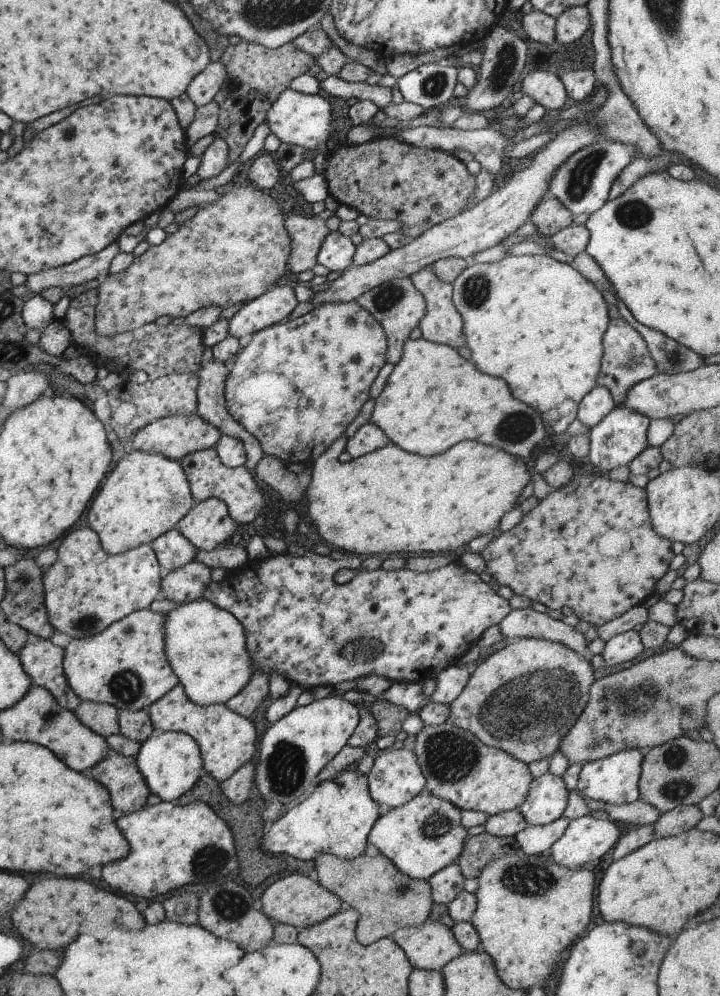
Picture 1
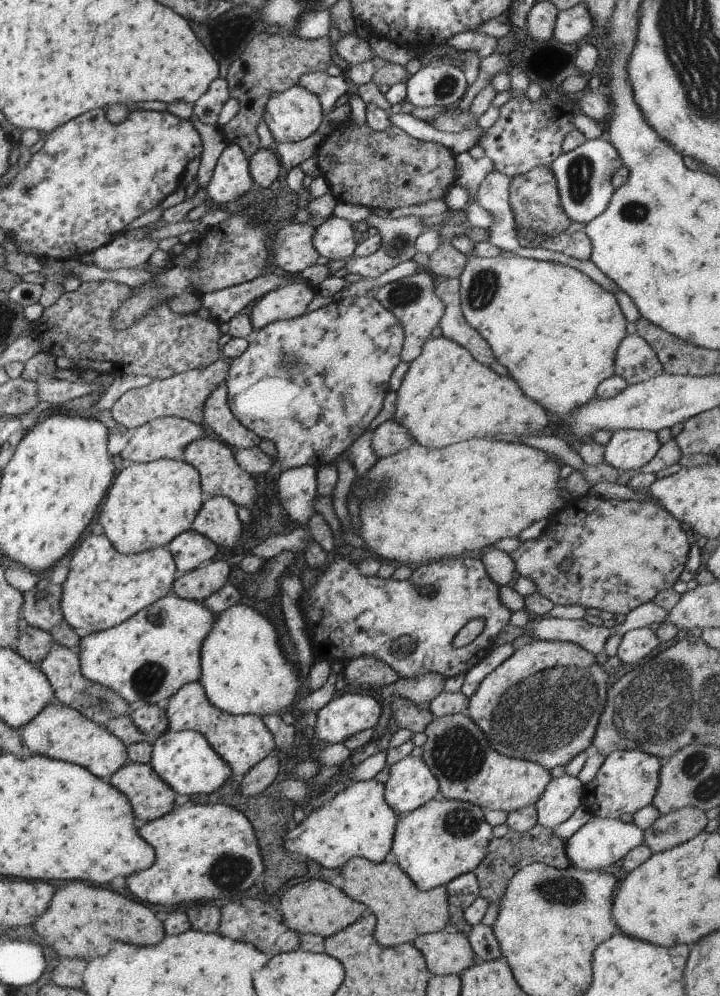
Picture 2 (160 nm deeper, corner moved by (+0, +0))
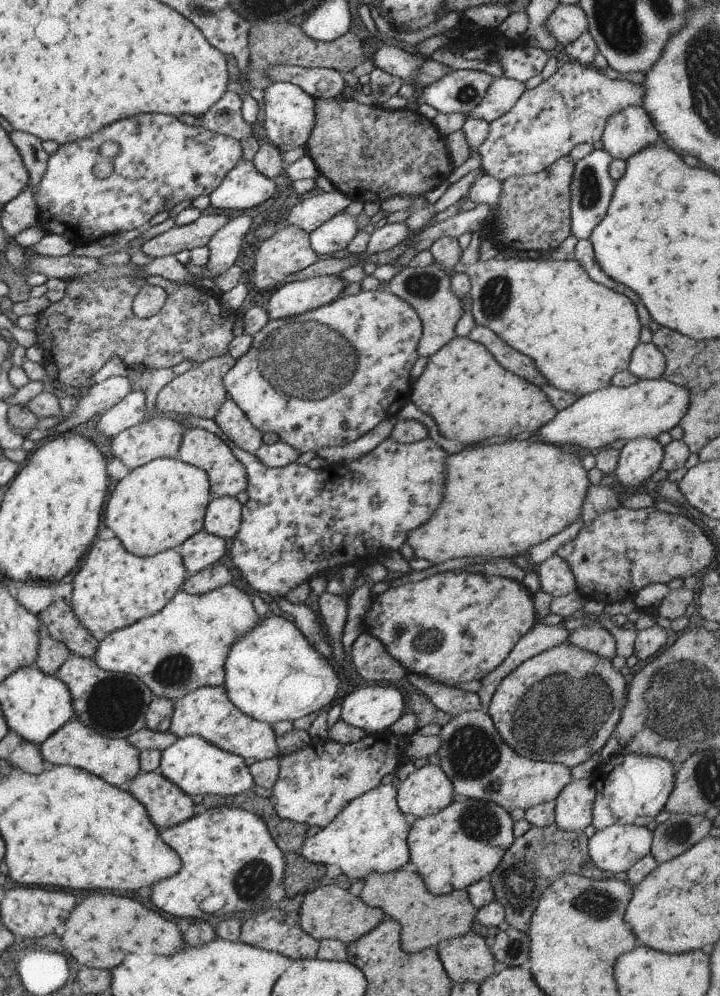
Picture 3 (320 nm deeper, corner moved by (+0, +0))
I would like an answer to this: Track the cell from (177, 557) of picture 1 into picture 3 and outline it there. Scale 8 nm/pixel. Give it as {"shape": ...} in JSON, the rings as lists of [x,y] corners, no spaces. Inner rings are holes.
{"shape":[[[204,531],[195,532],[179,544],[177,552],[187,575],[191,575],[218,562],[225,554],[225,540]]]}

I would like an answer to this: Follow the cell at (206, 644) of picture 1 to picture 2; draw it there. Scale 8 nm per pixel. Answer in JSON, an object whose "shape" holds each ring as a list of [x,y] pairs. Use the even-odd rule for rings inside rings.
{"shape":[[[249,603],[230,606],[215,614],[211,628],[209,628],[209,634],[199,644],[201,648],[199,648],[197,684],[201,684],[209,704],[213,704],[213,707],[218,710],[233,715],[253,714],[261,717],[265,714],[278,714],[279,710],[289,708],[293,702],[299,699],[299,696],[309,695],[313,690],[317,690],[321,684],[325,684],[325,680],[330,674],[329,662],[315,663],[305,674],[305,678],[301,678],[295,664],[283,656],[281,646],[277,644],[277,634],[276,625],[257,610],[252,609]]]}

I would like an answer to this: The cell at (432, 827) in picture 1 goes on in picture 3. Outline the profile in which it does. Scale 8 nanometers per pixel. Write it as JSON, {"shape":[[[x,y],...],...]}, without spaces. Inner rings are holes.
{"shape":[[[454,797],[451,804],[445,806],[441,812],[432,816],[410,819],[405,840],[409,850],[409,862],[415,865],[415,872],[425,884],[425,890],[433,896],[449,894],[455,890],[465,889],[473,882],[488,878],[514,840],[511,832],[513,820],[507,813],[497,804]]]}

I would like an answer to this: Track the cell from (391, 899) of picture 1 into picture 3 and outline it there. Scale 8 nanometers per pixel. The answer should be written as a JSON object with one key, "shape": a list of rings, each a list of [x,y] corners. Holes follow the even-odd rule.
{"shape":[[[397,870],[384,874],[369,872],[364,878],[358,897],[366,906],[380,909],[386,918],[399,924],[399,948],[405,953],[434,948],[441,940],[463,936],[465,932],[470,931],[476,914],[465,889],[433,896],[425,890],[425,884],[421,882],[417,872],[411,870]]]}

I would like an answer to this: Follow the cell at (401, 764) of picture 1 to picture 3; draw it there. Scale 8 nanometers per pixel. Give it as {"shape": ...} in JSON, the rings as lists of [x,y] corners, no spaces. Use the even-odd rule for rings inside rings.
{"shape":[[[425,764],[407,775],[396,790],[395,802],[408,819],[432,816],[455,797],[449,778],[438,766]]]}

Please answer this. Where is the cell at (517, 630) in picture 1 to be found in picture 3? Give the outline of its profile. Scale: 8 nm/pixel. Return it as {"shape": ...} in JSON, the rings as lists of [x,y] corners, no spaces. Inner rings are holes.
{"shape":[[[582,626],[569,632],[568,644],[611,661],[615,656],[615,640],[605,628]]]}

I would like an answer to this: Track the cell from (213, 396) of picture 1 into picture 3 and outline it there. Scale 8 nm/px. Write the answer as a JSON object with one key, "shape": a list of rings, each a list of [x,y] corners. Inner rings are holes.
{"shape":[[[227,395],[213,420],[223,436],[244,452],[254,454],[255,450],[262,446],[262,434],[251,426],[245,414],[231,402]]]}

